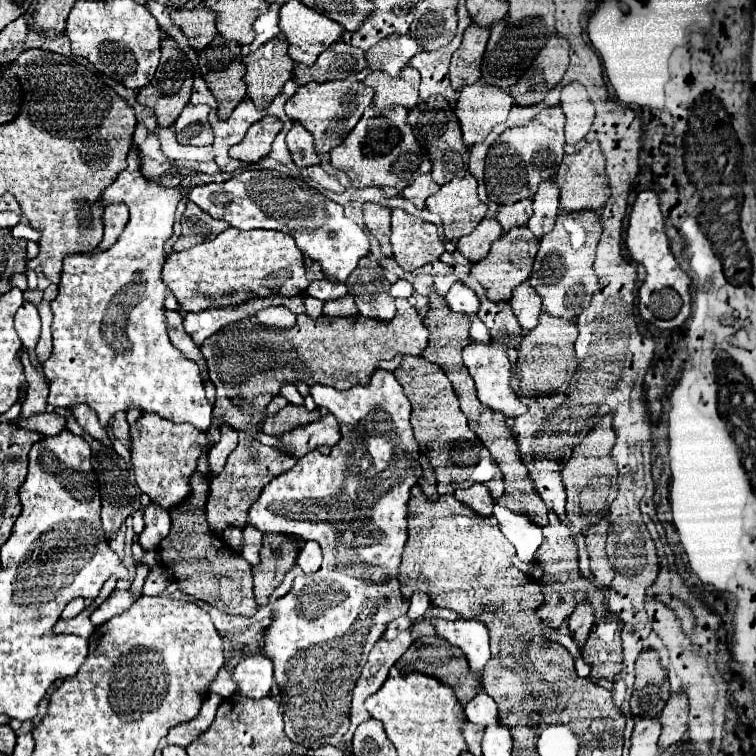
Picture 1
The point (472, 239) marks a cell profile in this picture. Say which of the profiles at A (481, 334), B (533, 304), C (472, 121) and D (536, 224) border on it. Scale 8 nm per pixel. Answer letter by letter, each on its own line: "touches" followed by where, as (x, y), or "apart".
A: apart
B: apart
C: apart
D: apart

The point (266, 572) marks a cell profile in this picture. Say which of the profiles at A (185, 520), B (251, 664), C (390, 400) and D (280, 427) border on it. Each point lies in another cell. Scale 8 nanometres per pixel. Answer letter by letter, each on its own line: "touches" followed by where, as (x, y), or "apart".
A: touches (253, 588)
B: apart
C: touches (279, 533)
D: apart

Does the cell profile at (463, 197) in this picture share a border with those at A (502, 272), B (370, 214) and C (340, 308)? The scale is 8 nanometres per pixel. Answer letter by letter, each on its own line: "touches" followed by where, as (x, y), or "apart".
A: apart
B: apart
C: apart

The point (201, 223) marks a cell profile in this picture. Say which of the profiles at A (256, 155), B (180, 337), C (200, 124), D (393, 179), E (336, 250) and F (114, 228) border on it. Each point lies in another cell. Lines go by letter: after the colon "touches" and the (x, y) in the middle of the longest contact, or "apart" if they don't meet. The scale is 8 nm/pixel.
A: apart
B: apart
C: apart
D: apart
E: touches (217, 218)
F: apart

